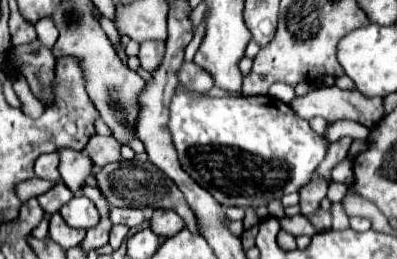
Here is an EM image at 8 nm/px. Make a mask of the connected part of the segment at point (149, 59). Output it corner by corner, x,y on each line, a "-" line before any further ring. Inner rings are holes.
142,42
138,58
140,58
140,64
144,70
148,70
148,72
158,70
158,66
162,64
162,58
164,58
164,44
162,42

